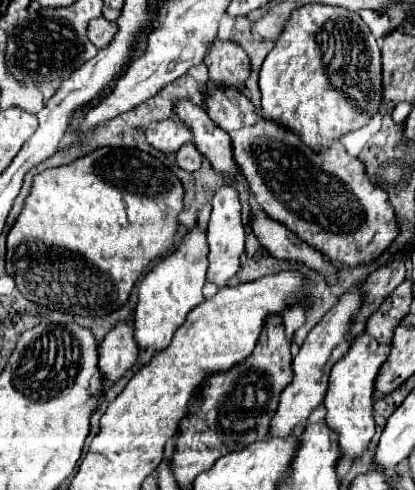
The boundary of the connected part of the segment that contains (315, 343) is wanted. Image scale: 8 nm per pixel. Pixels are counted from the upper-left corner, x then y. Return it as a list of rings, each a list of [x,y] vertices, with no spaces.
[[[356,288],[354,292],[344,294],[344,298],[340,298],[340,302],[318,322],[316,328],[312,328],[312,332],[308,334],[308,338],[304,340],[300,352],[296,354],[294,362],[292,362],[292,372],[294,378],[292,382],[284,388],[284,394],[280,396],[280,404],[276,414],[272,416],[270,422],[270,432],[268,436],[276,436],[276,438],[286,438],[288,434],[300,432],[306,426],[306,420],[310,416],[310,412],[322,404],[326,390],[328,390],[328,376],[330,370],[334,366],[336,360],[340,360],[348,346],[350,346],[350,338],[348,338],[348,322],[352,322],[352,314],[356,314],[356,310],[360,308],[360,288]]]

